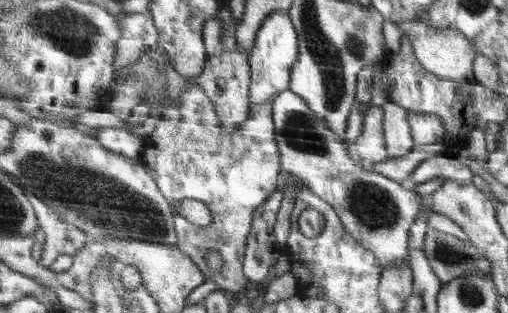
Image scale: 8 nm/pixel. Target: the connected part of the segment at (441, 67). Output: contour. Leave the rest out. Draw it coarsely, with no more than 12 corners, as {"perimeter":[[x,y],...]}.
{"perimeter":[[421,17],[399,26],[418,62],[440,79],[474,80],[477,53],[455,27]]}

